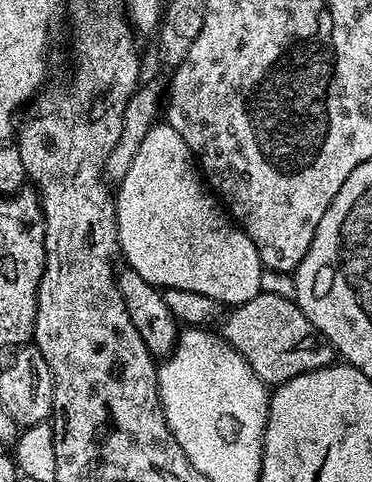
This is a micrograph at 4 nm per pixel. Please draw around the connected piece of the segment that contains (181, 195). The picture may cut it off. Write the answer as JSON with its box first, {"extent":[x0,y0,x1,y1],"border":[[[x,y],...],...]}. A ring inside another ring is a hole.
{"extent":[116,121,264,305],"border":[[[159,121],[152,129],[148,129],[148,137],[144,137],[144,142],[141,143],[140,150],[136,152],[136,157],[132,160],[132,166],[128,169],[124,181],[117,184],[116,214],[118,216],[118,245],[121,258],[123,260],[126,258],[125,262],[128,266],[135,270],[144,281],[150,282],[152,286],[159,289],[167,287],[172,289],[192,289],[192,293],[204,293],[204,297],[212,297],[223,305],[247,303],[252,301],[252,297],[256,297],[259,291],[263,290],[262,275],[264,276],[264,268],[258,256],[256,245],[252,245],[248,233],[242,230],[220,206],[219,200],[212,194],[211,188],[207,186],[200,174],[200,167],[196,162],[194,152],[186,144],[184,137],[180,137],[180,133],[176,133],[176,129],[172,129],[169,123]]]}

